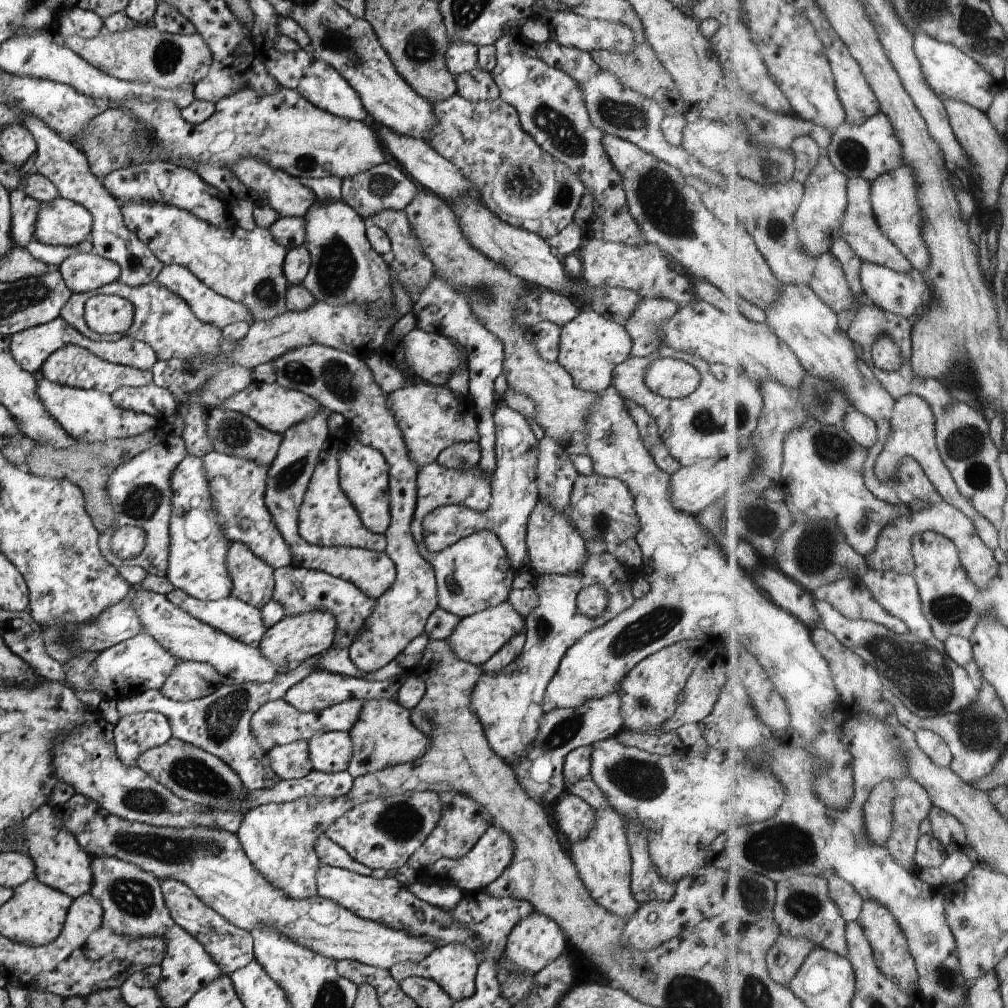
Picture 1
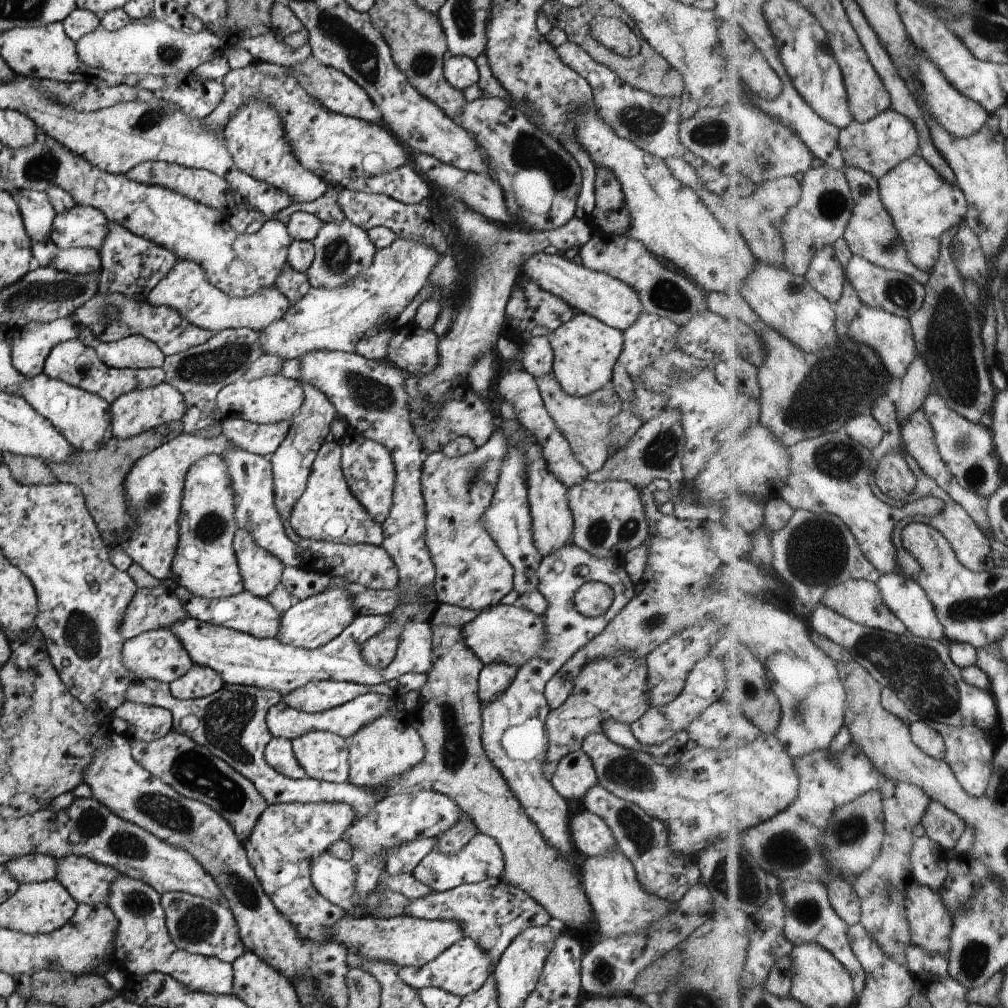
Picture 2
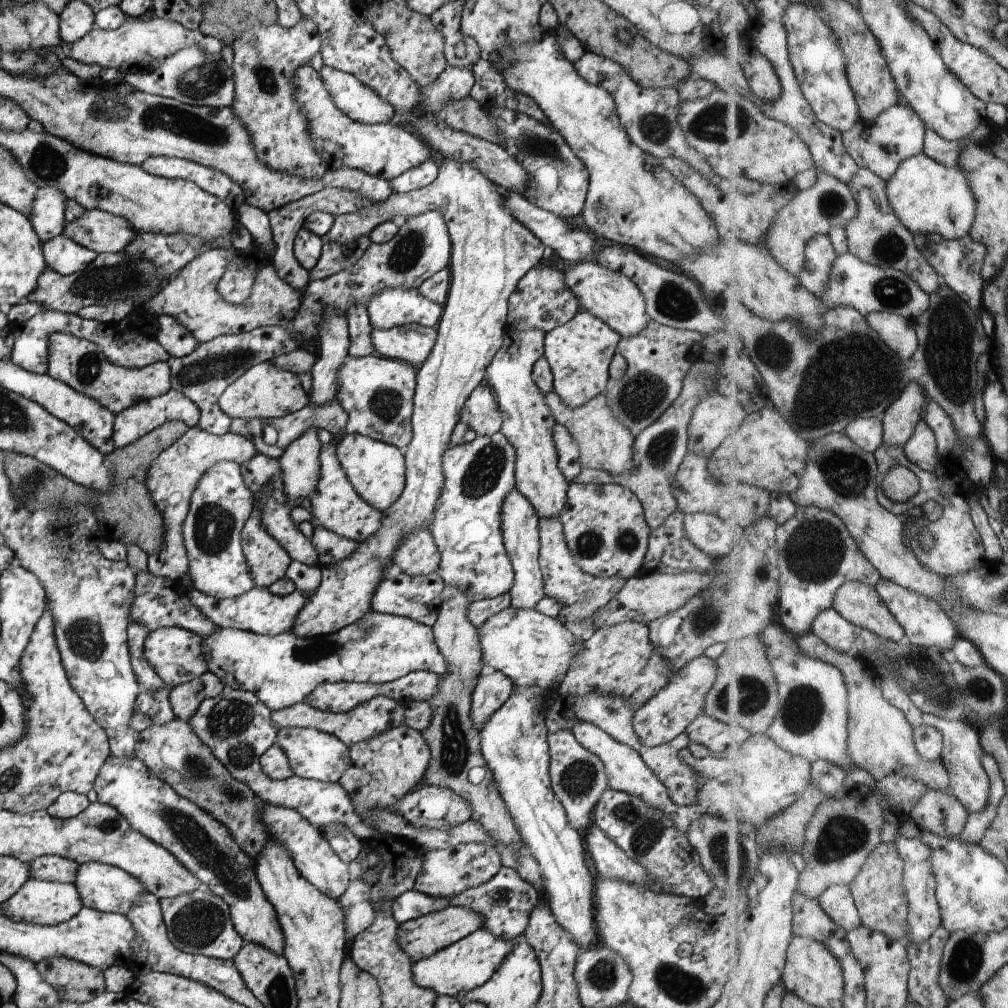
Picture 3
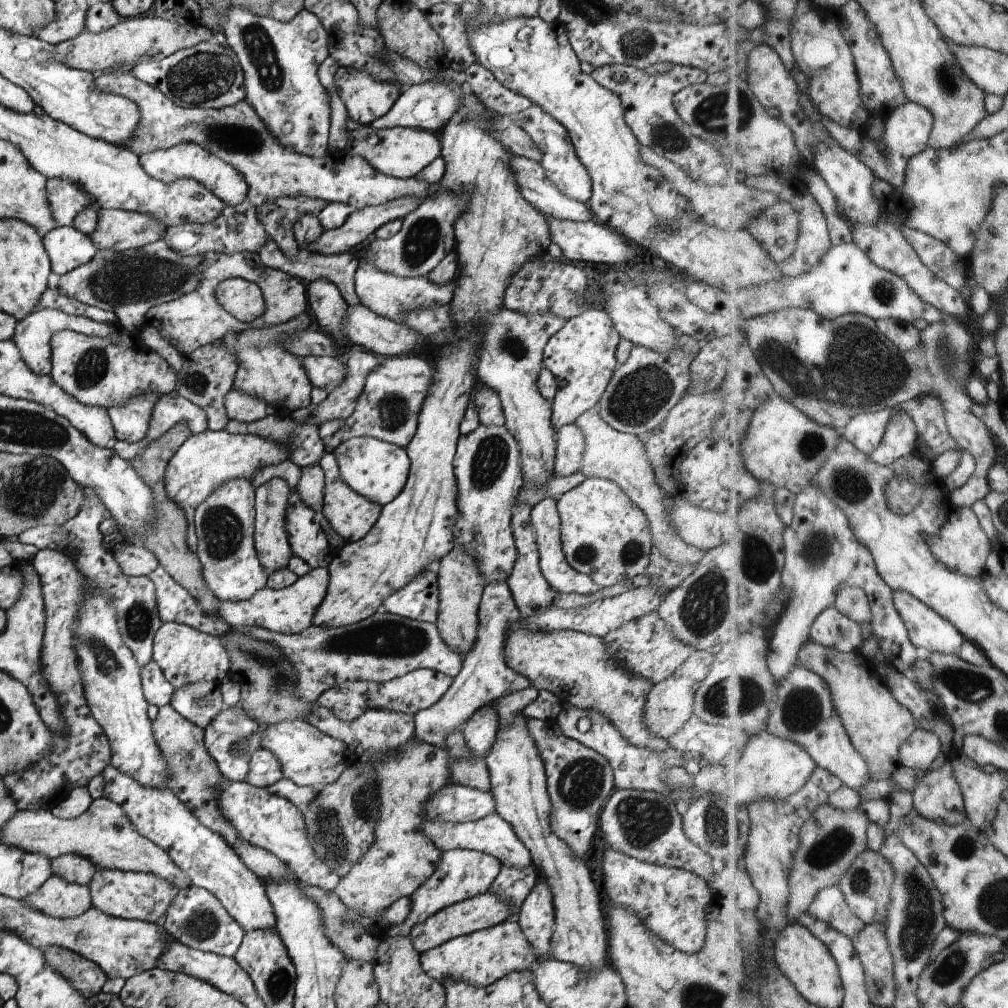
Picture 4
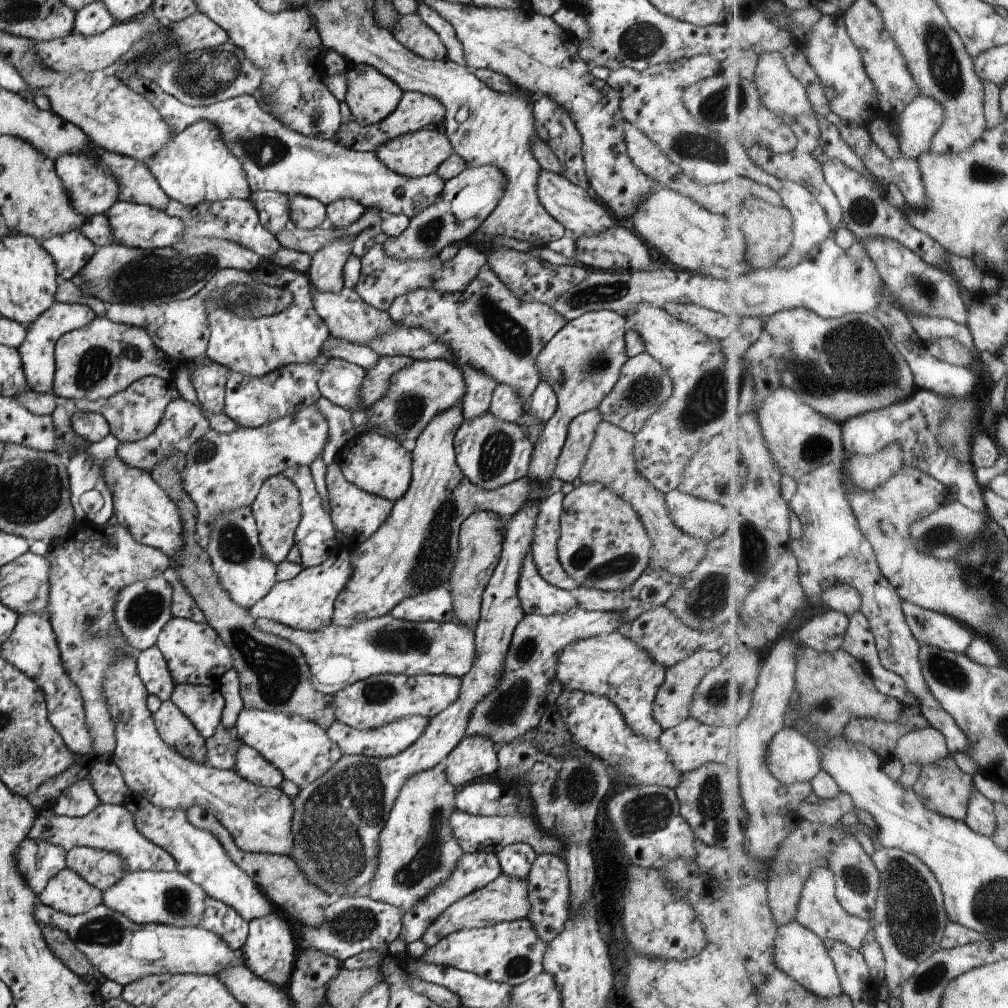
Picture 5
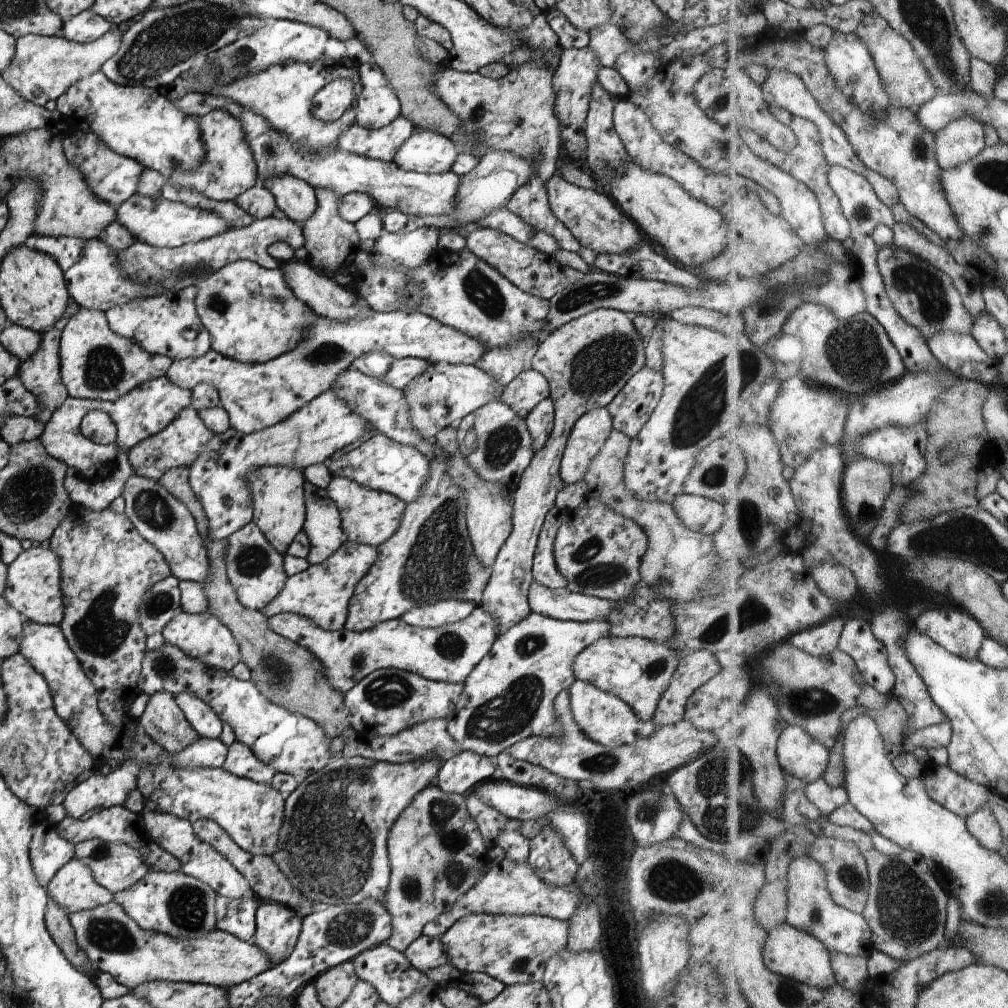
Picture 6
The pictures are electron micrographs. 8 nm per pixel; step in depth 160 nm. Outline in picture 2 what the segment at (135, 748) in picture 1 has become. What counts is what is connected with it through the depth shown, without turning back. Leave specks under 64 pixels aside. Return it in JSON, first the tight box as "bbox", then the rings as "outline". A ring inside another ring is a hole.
{"bbox":[114,701,173,748],"outline":[[[126,701],[115,710],[114,716],[128,722],[122,736],[128,740],[132,748],[136,741],[149,743],[173,730],[173,714],[168,709],[154,705]]]}

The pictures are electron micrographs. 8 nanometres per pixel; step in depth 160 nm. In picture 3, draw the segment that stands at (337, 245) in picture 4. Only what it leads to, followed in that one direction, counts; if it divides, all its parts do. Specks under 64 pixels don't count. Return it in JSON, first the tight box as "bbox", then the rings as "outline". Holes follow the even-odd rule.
{"bbox":[267,159,544,639],"outline":[[[445,159],[440,166],[438,176],[427,187],[404,193],[391,194],[385,201],[376,203],[366,196],[346,188],[323,188],[318,192],[305,196],[293,203],[271,210],[267,215],[273,236],[274,252],[270,264],[275,268],[278,276],[286,281],[292,288],[304,291],[309,285],[311,276],[296,260],[293,251],[294,239],[297,232],[303,228],[304,221],[309,214],[322,211],[335,215],[330,232],[326,235],[331,241],[346,244],[357,239],[360,235],[368,235],[371,230],[382,221],[392,221],[401,227],[412,216],[430,210],[442,213],[449,237],[451,238],[452,256],[449,262],[452,281],[448,289],[446,302],[440,320],[437,322],[437,337],[432,352],[428,358],[418,366],[416,371],[416,386],[413,392],[413,411],[411,414],[411,427],[413,437],[404,450],[405,455],[405,487],[399,499],[390,505],[383,514],[381,527],[368,540],[359,543],[359,547],[343,561],[325,566],[320,570],[320,584],[308,596],[305,606],[296,615],[292,632],[299,637],[312,639],[322,635],[332,634],[342,630],[345,626],[354,624],[371,609],[371,598],[378,583],[386,574],[386,570],[393,564],[393,554],[401,543],[401,538],[418,527],[430,526],[437,500],[441,496],[444,482],[442,459],[450,448],[454,427],[460,422],[459,416],[462,407],[467,402],[468,395],[486,377],[486,367],[499,348],[502,348],[507,322],[507,306],[509,296],[514,292],[518,281],[542,260],[544,244],[526,226],[520,224],[505,209],[505,196],[498,192],[498,185],[484,176],[471,163]]]}

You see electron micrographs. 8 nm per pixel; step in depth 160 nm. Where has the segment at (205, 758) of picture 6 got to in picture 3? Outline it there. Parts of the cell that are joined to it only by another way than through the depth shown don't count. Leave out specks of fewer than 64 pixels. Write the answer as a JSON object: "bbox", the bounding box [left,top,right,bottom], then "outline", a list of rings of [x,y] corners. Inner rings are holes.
{"bbox":[188,686,517,870],"outline":[[[225,686],[224,690],[214,698],[207,698],[200,703],[194,716],[188,724],[193,728],[196,736],[214,753],[214,756],[227,768],[227,771],[239,781],[245,782],[256,796],[266,804],[276,807],[286,807],[298,811],[316,828],[329,824],[341,823],[348,827],[357,837],[370,839],[378,832],[388,834],[394,838],[404,840],[423,854],[437,851],[459,844],[481,842],[496,846],[504,867],[515,870],[517,867],[517,851],[507,845],[502,845],[493,839],[486,829],[471,818],[465,823],[453,826],[450,830],[416,828],[408,824],[400,815],[391,813],[388,809],[374,811],[363,819],[355,809],[351,796],[342,788],[340,783],[329,783],[316,779],[305,779],[292,776],[287,779],[274,780],[261,767],[260,756],[277,740],[277,730],[271,721],[271,709],[262,702],[255,692],[241,688]]]}

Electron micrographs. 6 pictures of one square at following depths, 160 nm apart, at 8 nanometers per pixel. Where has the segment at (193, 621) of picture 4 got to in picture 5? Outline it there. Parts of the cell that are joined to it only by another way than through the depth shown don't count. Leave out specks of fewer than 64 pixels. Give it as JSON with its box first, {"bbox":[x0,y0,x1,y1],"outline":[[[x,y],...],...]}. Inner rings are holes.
{"bbox":[160,567,206,623],"outline":[[[168,567],[160,576],[164,577],[172,587],[171,616],[188,619],[195,623],[206,623],[204,613],[181,583],[177,570],[175,571],[172,567]]]}

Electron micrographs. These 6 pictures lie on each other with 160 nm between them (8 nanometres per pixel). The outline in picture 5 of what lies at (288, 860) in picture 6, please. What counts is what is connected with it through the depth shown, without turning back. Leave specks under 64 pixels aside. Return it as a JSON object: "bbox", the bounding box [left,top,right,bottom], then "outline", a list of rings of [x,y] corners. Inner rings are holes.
{"bbox":[290,310,630,897],"outline":[[[610,310],[588,311],[574,320],[567,321],[560,331],[544,346],[537,358],[537,367],[541,380],[550,384],[557,397],[557,410],[550,420],[546,421],[543,433],[538,438],[538,444],[532,453],[528,476],[542,486],[554,478],[558,456],[566,442],[569,426],[572,420],[584,412],[599,409],[602,400],[612,392],[616,382],[620,380],[624,364],[630,360],[626,354],[626,334],[628,332],[627,320],[624,315]],[[541,499],[525,505],[513,515],[505,530],[505,539],[501,555],[484,589],[481,600],[481,615],[475,626],[475,653],[471,669],[461,678],[462,684],[458,698],[442,712],[433,716],[425,726],[418,740],[405,748],[396,756],[379,759],[364,755],[342,755],[340,760],[318,780],[307,784],[299,790],[293,799],[294,814],[292,817],[293,849],[290,856],[299,864],[304,874],[314,884],[318,884],[324,892],[342,897],[346,893],[355,894],[373,878],[378,864],[379,834],[389,819],[390,812],[398,791],[406,780],[417,772],[432,768],[456,748],[465,736],[466,727],[474,707],[493,689],[499,685],[502,678],[505,656],[508,652],[513,632],[524,618],[524,611],[517,595],[517,582],[525,554],[530,551],[535,529],[535,520],[539,511]]]}

